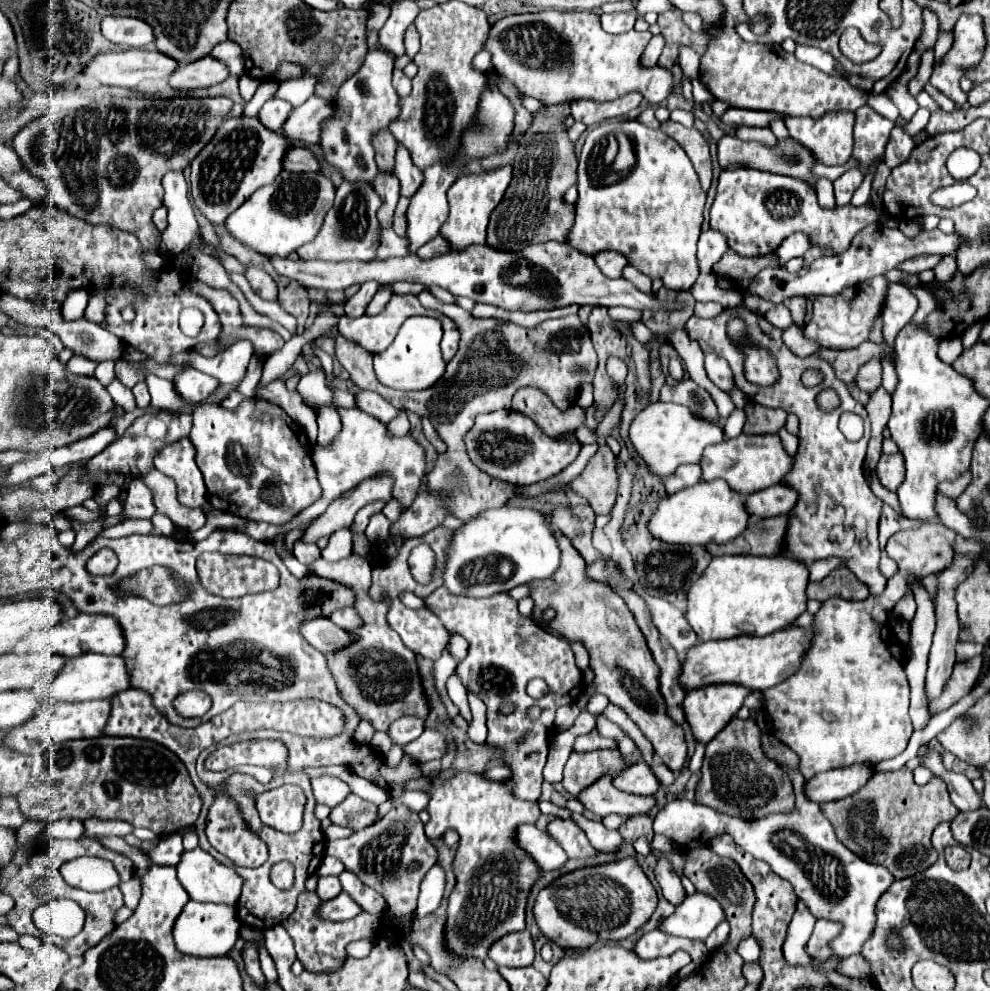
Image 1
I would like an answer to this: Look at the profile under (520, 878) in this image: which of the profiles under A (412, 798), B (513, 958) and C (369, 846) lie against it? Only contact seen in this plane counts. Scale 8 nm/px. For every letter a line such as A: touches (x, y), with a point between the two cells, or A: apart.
A: touches (423, 791)
B: touches (502, 936)
C: touches (425, 833)

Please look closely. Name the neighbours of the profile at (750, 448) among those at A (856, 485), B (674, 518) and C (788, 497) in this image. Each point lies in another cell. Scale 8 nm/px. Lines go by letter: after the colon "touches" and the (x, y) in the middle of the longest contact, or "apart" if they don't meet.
A: touches (790, 471)
B: touches (727, 484)
C: touches (764, 489)

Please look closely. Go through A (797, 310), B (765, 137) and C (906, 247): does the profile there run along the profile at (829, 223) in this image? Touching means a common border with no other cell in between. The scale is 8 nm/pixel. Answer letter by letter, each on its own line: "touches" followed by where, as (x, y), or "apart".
A: apart
B: apart
C: touches (853, 237)

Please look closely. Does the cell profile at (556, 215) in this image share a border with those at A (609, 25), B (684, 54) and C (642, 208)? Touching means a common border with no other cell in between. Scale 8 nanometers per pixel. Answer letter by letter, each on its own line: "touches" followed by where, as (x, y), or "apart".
A: apart
B: apart
C: touches (573, 223)

